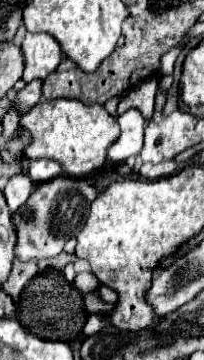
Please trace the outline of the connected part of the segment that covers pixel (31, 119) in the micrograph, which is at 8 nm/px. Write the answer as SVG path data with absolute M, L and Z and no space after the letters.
M42 100L26 114L22 114L20 128L30 134L30 142L24 148L24 156L30 160L50 158L62 164L64 172L72 178L82 178L106 162L108 146L120 136L118 122L106 112L104 106L82 104L78 100Z

